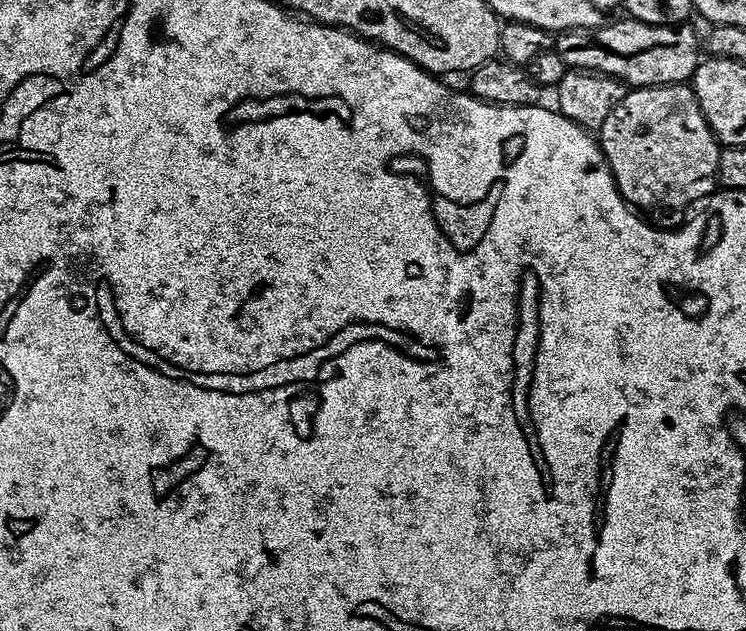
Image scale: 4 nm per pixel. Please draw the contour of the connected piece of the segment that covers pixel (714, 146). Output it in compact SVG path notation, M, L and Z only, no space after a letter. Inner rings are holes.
M687 83L633 87L626 98L614 106L610 118L602 122L598 130L598 143L607 167L612 171L615 191L633 207L657 208L660 212L668 212L671 208L684 208L687 204L699 205L718 188L718 158L722 145L716 141L716 135L710 130L698 106L698 98Z

